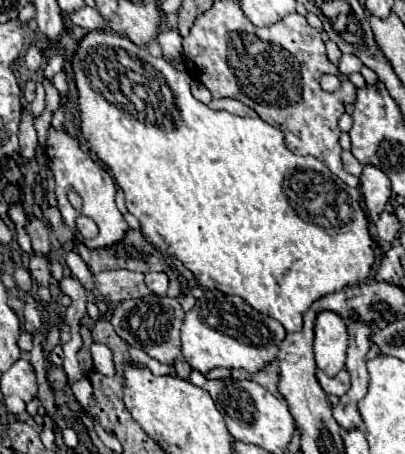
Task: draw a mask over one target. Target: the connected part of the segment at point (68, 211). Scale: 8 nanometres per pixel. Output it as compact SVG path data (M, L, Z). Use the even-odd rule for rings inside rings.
M53 128L49 130L49 136L47 136L47 156L51 160L51 172L53 172L53 178L55 178L55 192L57 192L57 206L67 222L67 226L73 230L73 234L91 250L95 248L109 248L109 246L115 246L119 244L129 226L123 218L123 214L117 210L115 206L115 184L113 184L113 178L111 174L95 160L89 158L89 154L85 154L81 148L79 148L79 142L75 138L71 138L67 132L55 132ZM69 190L75 190L81 198L83 198L83 208L81 210L75 210L69 200L67 200L67 194ZM83 214L83 216L89 216L95 220L95 224L99 226L99 236L93 238L93 240L83 240L77 232L77 226L75 226L75 218Z

